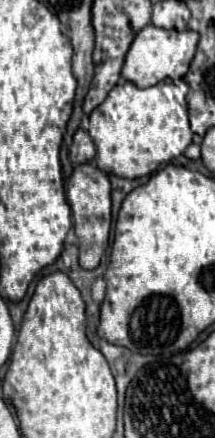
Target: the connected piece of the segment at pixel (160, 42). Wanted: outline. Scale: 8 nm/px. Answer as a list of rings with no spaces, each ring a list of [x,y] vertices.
[[[146,25],[132,41],[126,61],[122,65],[122,77],[138,87],[152,87],[158,81],[170,77],[170,79],[182,79],[194,59],[198,45],[198,33],[194,31],[176,31],[176,29],[160,29],[156,25]]]

